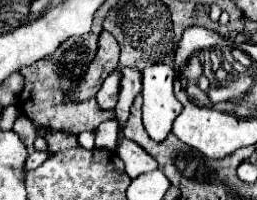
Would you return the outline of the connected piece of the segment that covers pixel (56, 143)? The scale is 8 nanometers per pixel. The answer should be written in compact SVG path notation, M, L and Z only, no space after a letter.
M47 131L45 141L47 141L51 153L65 151L65 149L71 149L71 147L79 147L77 135L73 135L71 131Z

